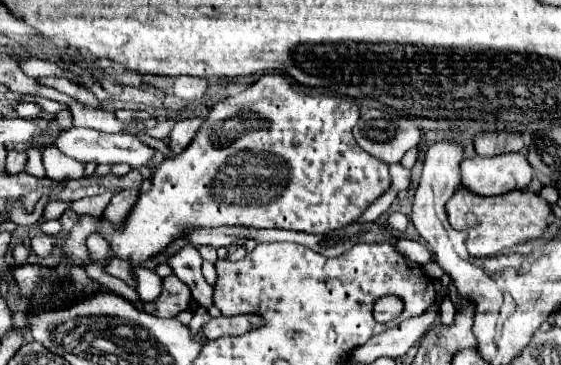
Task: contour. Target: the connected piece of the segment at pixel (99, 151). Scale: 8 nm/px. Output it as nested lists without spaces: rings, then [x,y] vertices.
[[[72,127],[70,131],[60,131],[54,135],[54,145],[68,157],[76,159],[76,161],[98,161],[98,163],[128,163],[132,169],[140,169],[152,163],[156,149],[148,147],[146,143],[142,143],[138,137],[134,135],[126,135],[126,133],[116,133],[116,135],[108,135],[108,133],[100,133],[94,129],[86,129],[86,127]]]

